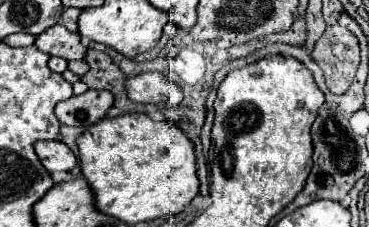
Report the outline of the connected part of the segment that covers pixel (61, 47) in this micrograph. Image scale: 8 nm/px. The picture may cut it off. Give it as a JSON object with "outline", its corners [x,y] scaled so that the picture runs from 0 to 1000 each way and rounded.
{"outline":[[[171,106],[138,115],[133,132],[122,132],[122,150],[106,150],[95,203],[133,247],[160,247],[176,264],[230,264],[236,238],[236,203],[220,194],[214,150],[187,141]]]}

